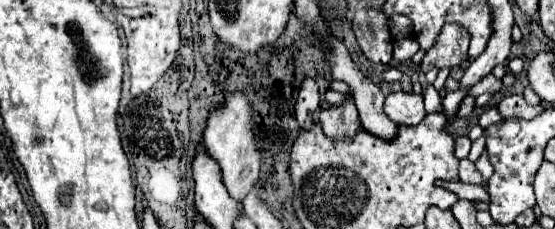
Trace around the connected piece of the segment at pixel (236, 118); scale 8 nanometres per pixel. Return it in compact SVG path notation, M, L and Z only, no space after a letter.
M233 94L227 102L223 102L217 110L211 112L203 136L203 148L209 158L215 158L215 162L221 168L223 184L227 186L227 192L231 198L241 202L249 190L253 190L257 178L259 178L259 150L253 140L253 118L251 118L251 106L243 94Z

